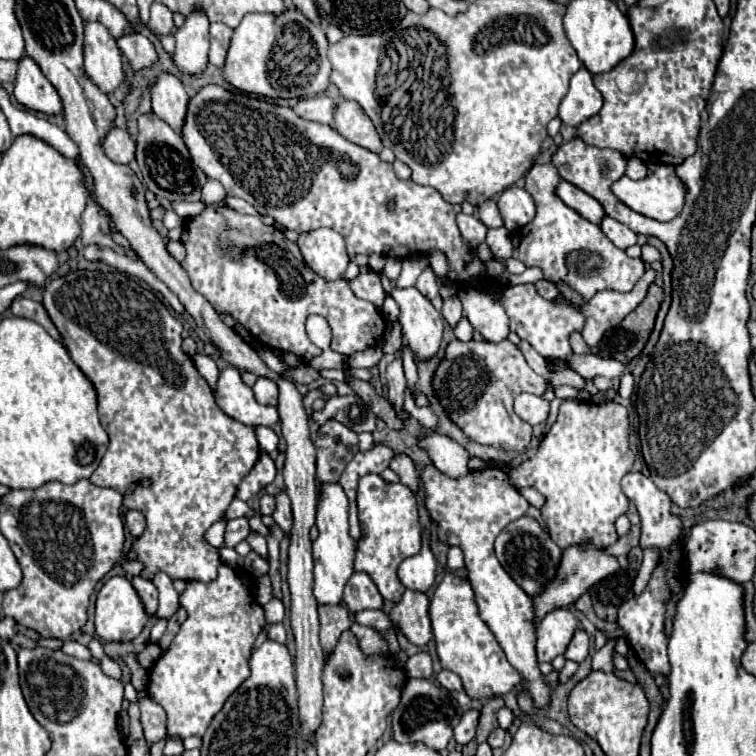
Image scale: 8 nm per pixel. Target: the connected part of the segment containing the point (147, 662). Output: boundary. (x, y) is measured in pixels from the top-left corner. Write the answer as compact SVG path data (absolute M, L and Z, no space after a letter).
M147 643L144 649L137 655L136 659L141 667L146 670L150 670L156 660L160 657L162 649L158 644Z

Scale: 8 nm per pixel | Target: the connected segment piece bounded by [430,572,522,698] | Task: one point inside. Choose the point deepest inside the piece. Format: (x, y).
(465, 646)

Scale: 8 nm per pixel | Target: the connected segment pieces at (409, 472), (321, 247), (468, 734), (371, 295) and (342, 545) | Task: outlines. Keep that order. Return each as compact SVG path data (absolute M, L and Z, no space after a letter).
M394 456L394 460L390 462L390 470L398 474L400 484L410 488L412 492L418 490L418 472L408 456Z
M318 228L306 234L300 234L298 248L308 264L324 280L338 280L348 268L348 254L344 238L332 228Z
M470 710L462 716L462 720L458 722L458 726L454 728L454 740L464 746L470 740L474 740L476 734L476 724L478 724L478 710Z
M368 270L368 272L362 272L358 278L350 280L350 288L352 292L358 296L358 298L364 298L368 302L372 302L380 312L382 312L382 304L384 304L384 288L380 284L380 278L376 272Z
M338 482L320 484L320 498L316 508L318 538L312 542L314 558L314 596L318 604L340 604L342 590L348 578L354 574L354 552L356 542L348 534L348 498Z

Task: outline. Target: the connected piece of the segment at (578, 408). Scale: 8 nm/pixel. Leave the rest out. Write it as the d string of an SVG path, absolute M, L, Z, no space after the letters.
M564 400L560 404L558 420L548 430L544 440L540 442L538 452L522 462L520 466L508 472L510 482L514 488L532 486L544 496L544 506L540 508L542 520L546 522L550 538L560 546L568 548L570 544L578 544L584 540L592 540L600 548L608 548L618 540L614 522L618 516L628 512L628 498L620 490L620 480L624 474L630 472L634 464L634 454L628 448L628 412L624 406L616 402L592 404L592 402L578 402L578 400Z

